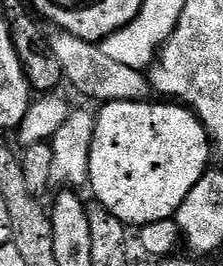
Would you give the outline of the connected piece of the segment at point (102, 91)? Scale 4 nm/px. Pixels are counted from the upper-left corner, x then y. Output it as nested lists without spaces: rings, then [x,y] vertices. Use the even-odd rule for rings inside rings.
[[[61,31],[51,32],[48,40],[56,63],[60,63],[65,84],[67,86],[70,84],[80,96],[87,97],[90,101],[98,101],[97,103],[151,100],[152,90],[143,70],[124,67],[124,63],[115,63],[108,59],[101,44],[85,41],[71,33]]]

